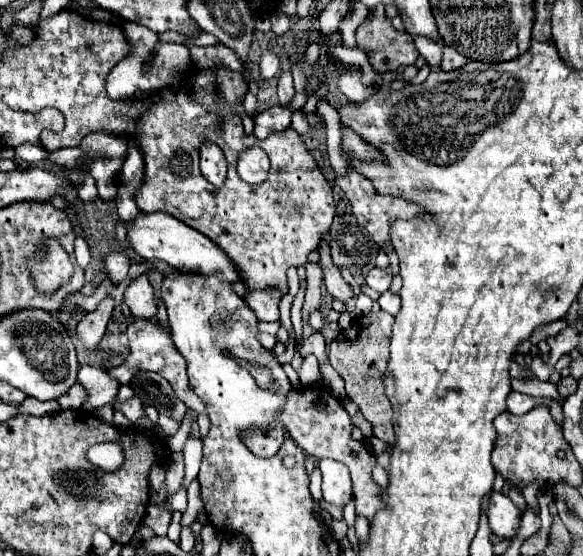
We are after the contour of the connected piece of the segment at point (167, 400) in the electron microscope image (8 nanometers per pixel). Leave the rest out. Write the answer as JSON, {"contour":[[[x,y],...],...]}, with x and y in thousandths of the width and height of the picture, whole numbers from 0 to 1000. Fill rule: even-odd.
{"contour":[[[235,669],[221,694],[249,727],[269,734],[273,745],[314,755],[321,730],[307,719],[307,712],[300,712],[300,701],[286,691],[286,683],[280,683],[280,676],[266,669]]]}

